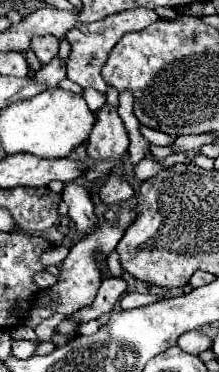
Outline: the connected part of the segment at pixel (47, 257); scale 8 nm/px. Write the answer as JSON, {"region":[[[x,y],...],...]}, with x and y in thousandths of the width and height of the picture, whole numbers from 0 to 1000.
{"region":[[[279,656],[269,667],[251,667],[251,672],[233,672],[233,677],[196,677],[196,683],[178,688],[178,704],[187,704],[205,720],[215,720],[215,715],[279,715],[306,683],[315,683],[315,661]]]}

